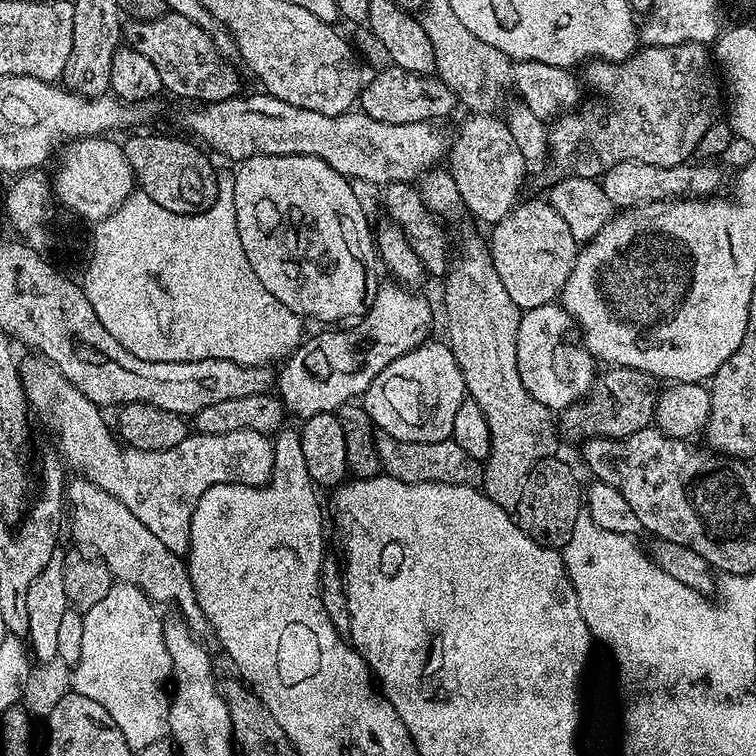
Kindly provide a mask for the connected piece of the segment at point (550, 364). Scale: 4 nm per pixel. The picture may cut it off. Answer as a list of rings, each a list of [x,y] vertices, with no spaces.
[[[559,303],[543,304],[537,308],[527,309],[521,315],[518,334],[516,335],[516,353],[518,354],[518,378],[522,378],[522,386],[530,390],[542,406],[553,410],[559,408],[571,409],[591,393],[592,385],[598,375],[598,364],[584,347],[583,343],[568,340],[568,335],[574,332],[574,321]]]

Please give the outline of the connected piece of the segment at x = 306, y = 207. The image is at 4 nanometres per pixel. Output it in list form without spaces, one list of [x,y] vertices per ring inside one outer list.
[[[270,154],[269,156],[251,156],[239,161],[235,165],[236,177],[230,181],[232,189],[232,201],[234,202],[234,214],[236,215],[236,225],[238,226],[238,238],[242,242],[242,250],[254,270],[258,274],[258,282],[282,302],[290,311],[296,313],[301,318],[309,316],[312,320],[344,320],[347,316],[359,318],[364,315],[370,303],[370,287],[368,288],[368,252],[364,247],[370,244],[370,228],[368,232],[369,217],[359,204],[358,198],[352,189],[353,181],[347,176],[338,174],[322,158],[317,156],[303,156],[302,154]]]

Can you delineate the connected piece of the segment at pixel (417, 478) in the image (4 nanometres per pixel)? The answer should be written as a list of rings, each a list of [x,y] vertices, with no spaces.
[[[377,431],[376,449],[380,466],[385,476],[392,476],[395,480],[421,484],[434,482],[435,484],[465,484],[468,488],[477,487],[483,481],[484,470],[481,461],[470,458],[462,446],[458,446],[451,438],[442,442],[402,442],[390,434]]]

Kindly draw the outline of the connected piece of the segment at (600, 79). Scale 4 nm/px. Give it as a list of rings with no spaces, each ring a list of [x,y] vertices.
[[[705,45],[644,46],[625,60],[595,59],[585,63],[582,71],[585,82],[601,96],[601,100],[585,99],[575,110],[555,117],[548,128],[550,160],[561,168],[561,173],[569,176],[595,180],[603,177],[610,166],[627,160],[650,162],[663,168],[687,164],[697,155],[702,134],[718,119],[716,111],[720,108],[720,96],[722,100],[722,84]]]

